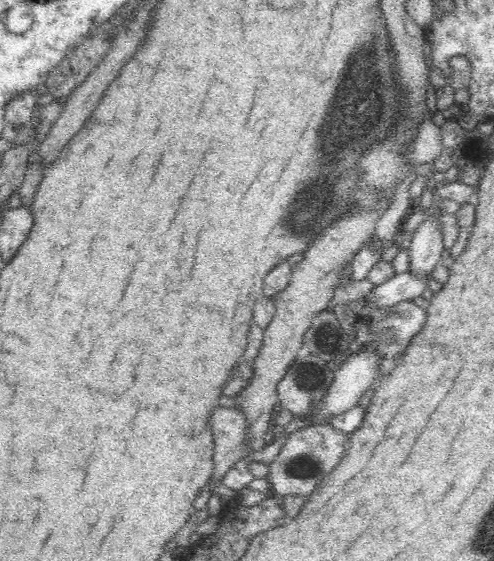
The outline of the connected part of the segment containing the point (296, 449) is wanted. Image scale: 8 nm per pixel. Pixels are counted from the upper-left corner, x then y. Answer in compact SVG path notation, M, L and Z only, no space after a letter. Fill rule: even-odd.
M331 424L306 426L290 433L285 437L285 444L279 454L269 463L266 476L269 487L278 495L304 496L312 495L318 484L334 471L336 465L342 461L348 447L350 433L336 431Z

